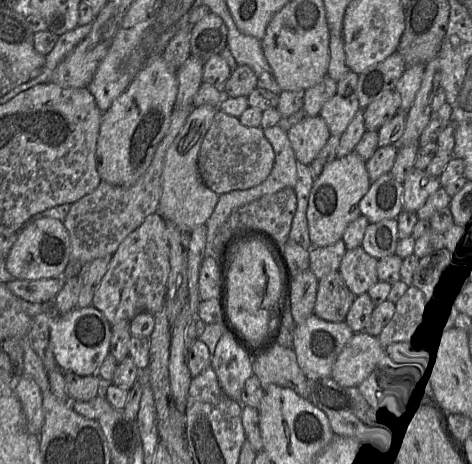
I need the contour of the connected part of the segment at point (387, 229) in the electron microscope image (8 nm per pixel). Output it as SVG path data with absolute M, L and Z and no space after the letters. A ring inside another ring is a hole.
M384 219L367 226L361 247L370 256L381 259L395 254L398 241L396 219Z

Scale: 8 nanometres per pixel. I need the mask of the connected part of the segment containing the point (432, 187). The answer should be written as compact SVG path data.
M414 168L403 182L403 210L417 212L440 187L440 179Z

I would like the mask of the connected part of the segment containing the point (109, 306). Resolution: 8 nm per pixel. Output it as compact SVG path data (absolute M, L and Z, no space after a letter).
M158 213L151 214L120 243L94 294L92 306L105 316L111 326L131 321L140 313L155 315L165 303L169 256L166 221Z

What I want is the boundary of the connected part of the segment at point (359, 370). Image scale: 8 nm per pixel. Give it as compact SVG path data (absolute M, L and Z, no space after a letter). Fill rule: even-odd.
M366 332L354 333L336 360L330 377L342 386L358 386L385 353L386 349L380 344L378 337Z

